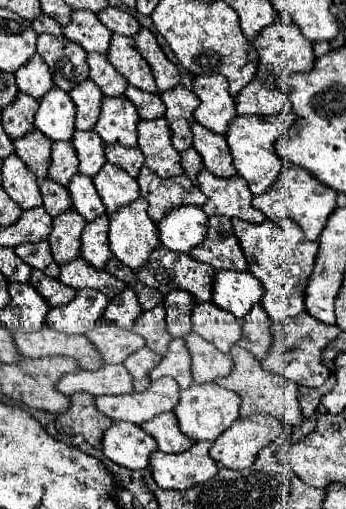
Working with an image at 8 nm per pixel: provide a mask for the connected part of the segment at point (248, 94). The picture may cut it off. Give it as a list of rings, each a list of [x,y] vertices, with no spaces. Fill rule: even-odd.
[[[274,22],[268,28],[260,30],[260,34],[252,40],[252,46],[258,52],[258,70],[254,80],[242,88],[236,96],[236,112],[238,114],[258,114],[258,116],[276,116],[280,112],[290,112],[288,96],[276,88],[276,76],[292,74],[292,72],[308,72],[314,64],[312,42],[308,42],[292,22],[282,24]]]

